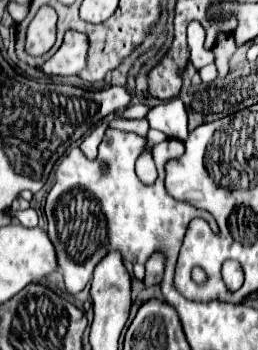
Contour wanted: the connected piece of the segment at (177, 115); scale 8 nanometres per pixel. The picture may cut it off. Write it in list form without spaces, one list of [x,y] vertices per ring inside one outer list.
[[[178,97],[162,101],[160,105],[152,107],[144,119],[148,121],[150,129],[158,129],[158,131],[166,133],[168,139],[186,141],[186,137],[188,137],[186,109]]]

